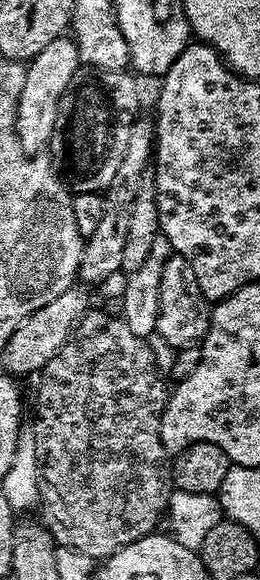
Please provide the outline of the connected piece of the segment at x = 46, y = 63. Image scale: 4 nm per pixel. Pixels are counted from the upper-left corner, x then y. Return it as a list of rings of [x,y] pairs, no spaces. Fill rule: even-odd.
[[[71,37],[50,41],[50,45],[46,45],[46,49],[42,49],[42,53],[38,53],[27,64],[26,85],[22,85],[22,97],[16,110],[16,136],[24,151],[40,153],[49,144],[56,124],[56,106],[60,103],[60,94],[68,88],[80,66],[76,40]]]

